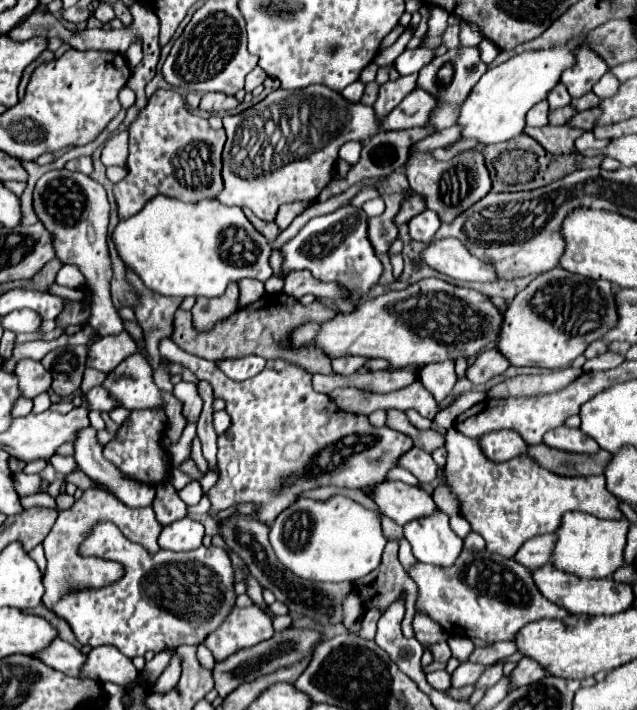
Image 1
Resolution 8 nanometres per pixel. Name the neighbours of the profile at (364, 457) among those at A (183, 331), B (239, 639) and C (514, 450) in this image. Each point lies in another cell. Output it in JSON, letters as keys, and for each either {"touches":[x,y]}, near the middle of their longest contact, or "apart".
{"A":{"touches":[190,353]},"B":"apart","C":"apart"}

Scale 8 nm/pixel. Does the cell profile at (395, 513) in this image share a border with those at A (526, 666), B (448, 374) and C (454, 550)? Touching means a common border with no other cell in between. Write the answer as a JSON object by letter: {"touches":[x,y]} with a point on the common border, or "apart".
{"A":"apart","B":"apart","C":{"touches":[420,517]}}

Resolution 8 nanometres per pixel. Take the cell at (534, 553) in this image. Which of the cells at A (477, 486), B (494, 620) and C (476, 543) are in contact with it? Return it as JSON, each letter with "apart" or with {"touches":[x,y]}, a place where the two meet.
{"A":{"touches":[530,539]},"B":{"touches":[521,564]},"C":"apart"}

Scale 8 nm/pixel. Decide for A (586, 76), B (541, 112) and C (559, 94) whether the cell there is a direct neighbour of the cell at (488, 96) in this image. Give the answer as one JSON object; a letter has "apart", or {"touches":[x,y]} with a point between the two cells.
{"A":{"touches":[574,61]},"B":{"touches":[530,110]},"C":{"touches":[551,89]}}

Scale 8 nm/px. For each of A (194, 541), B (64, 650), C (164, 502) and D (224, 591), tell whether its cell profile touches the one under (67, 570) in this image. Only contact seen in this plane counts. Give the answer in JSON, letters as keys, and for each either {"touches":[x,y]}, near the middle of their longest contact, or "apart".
{"A":{"touches":[158,537]},"B":"apart","C":{"touches":[156,515]},"D":{"touches":[106,558]}}

